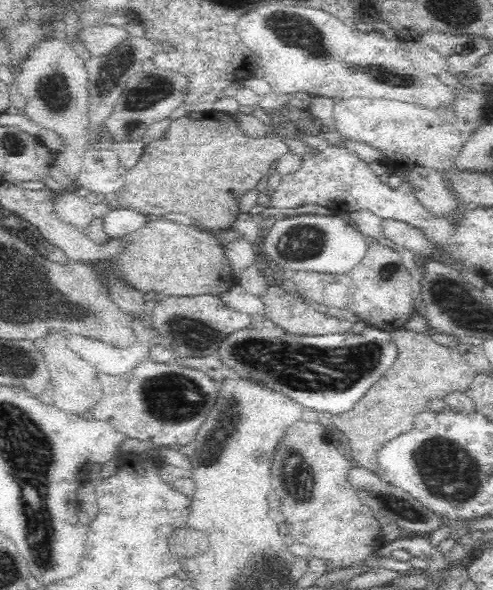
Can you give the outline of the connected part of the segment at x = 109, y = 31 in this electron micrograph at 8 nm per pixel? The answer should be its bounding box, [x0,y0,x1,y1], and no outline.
[77,23,129,58]

